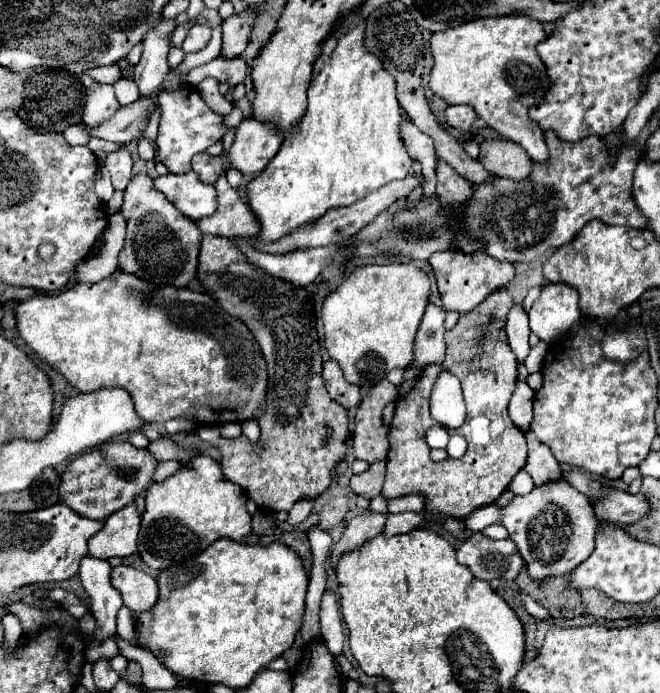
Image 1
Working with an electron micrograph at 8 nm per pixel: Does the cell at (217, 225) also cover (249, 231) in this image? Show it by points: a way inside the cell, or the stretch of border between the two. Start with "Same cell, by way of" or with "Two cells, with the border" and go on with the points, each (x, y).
Same cell, by way of (234, 219)

